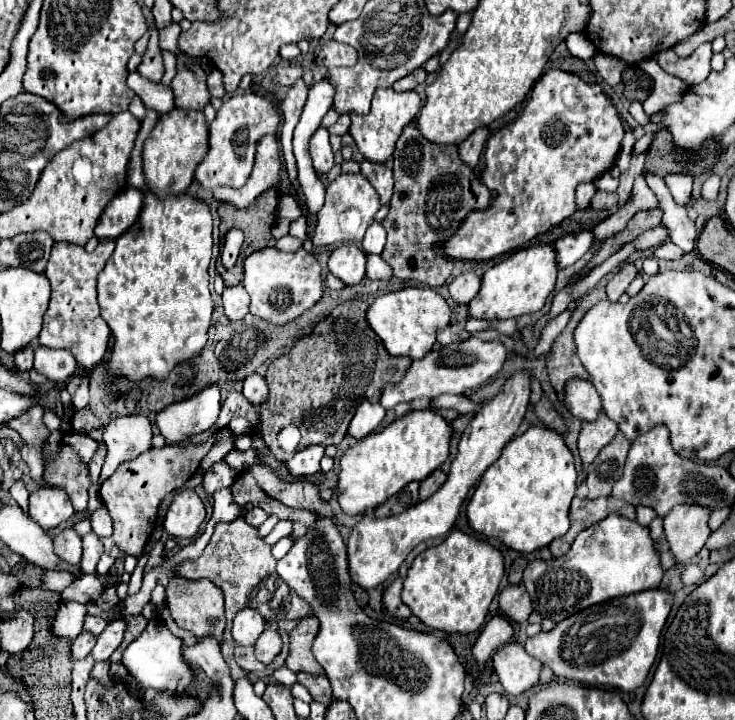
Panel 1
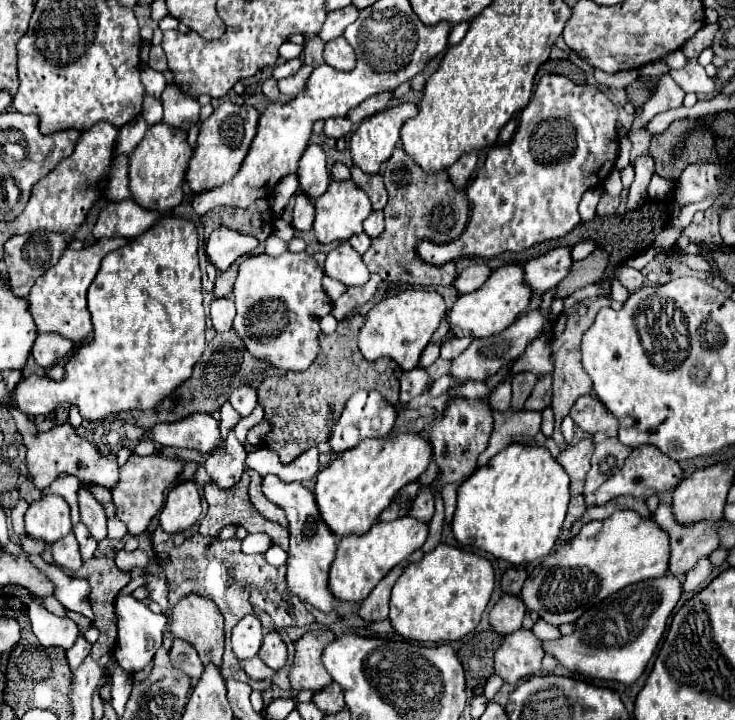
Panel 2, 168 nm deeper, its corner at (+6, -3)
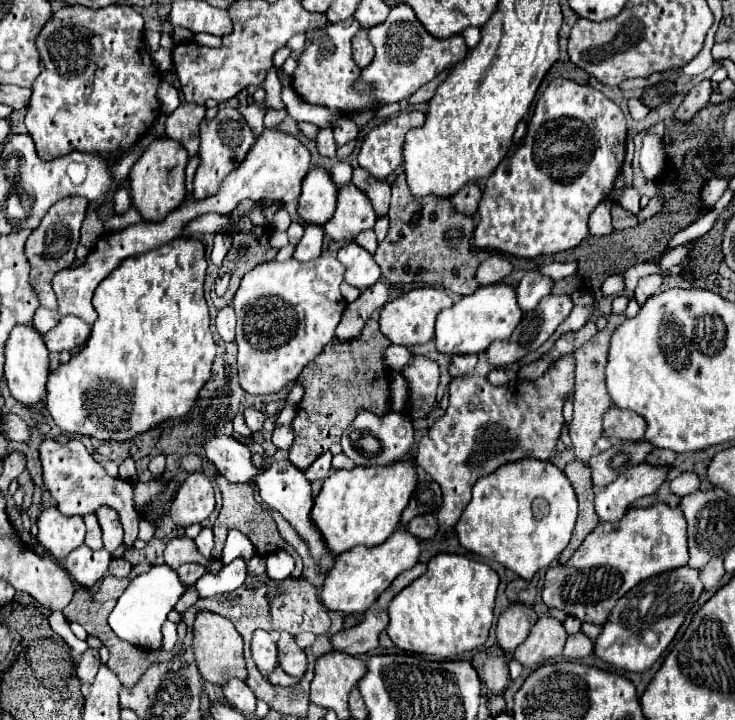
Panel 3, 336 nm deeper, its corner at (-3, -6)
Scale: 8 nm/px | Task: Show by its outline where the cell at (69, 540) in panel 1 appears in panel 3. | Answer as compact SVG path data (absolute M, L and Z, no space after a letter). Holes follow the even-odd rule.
M83 544L65 558L65 570L77 584L93 588L101 578L105 578L109 562L111 554L105 548L91 550Z

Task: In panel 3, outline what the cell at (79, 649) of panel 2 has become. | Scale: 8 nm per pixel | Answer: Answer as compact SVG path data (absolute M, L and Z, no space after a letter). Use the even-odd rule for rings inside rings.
M89 648L77 662L77 676L83 684L93 684L95 680L95 672L99 670L101 666L101 660L99 660L99 650L93 650Z

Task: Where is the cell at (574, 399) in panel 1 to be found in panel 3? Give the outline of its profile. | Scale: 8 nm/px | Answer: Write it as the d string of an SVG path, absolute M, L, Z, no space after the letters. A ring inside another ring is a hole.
M617 406L609 408L609 412L603 418L605 436L633 440L633 442L639 442L645 436L645 428L647 428L645 424L647 422L639 414L631 410L621 410Z

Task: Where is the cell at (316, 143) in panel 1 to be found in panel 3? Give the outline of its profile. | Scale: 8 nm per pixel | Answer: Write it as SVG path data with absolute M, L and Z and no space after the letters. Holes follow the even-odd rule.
M313 168L303 180L303 192L299 196L299 218L305 224L323 226L335 212L337 186L333 184L329 172L323 168Z

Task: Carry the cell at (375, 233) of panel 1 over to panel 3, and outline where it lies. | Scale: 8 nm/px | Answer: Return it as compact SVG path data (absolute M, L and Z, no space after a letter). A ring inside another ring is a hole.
M373 228L371 230L367 230L367 232L361 232L357 238L355 238L355 242L359 244L359 246L363 246L367 252L371 252L371 254L375 254L375 250L377 250L377 238L375 238L375 232L373 232Z

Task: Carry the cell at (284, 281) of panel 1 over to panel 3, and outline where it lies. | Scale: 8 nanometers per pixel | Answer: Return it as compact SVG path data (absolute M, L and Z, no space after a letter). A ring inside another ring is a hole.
M319 256L311 262L263 262L249 270L233 298L237 314L237 370L247 394L271 396L295 382L301 370L333 340L345 310L339 284L343 266L335 256Z

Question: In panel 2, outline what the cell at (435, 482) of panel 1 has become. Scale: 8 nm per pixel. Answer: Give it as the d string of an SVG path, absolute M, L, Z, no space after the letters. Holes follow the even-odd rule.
M422 485L418 491L418 497L412 503L410 515L420 519L420 521L430 521L434 515L434 495L428 485Z

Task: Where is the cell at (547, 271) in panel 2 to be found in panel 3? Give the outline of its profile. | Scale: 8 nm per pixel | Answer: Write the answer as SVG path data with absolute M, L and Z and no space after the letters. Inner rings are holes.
M529 270L517 286L517 304L521 312L533 310L543 296L551 294L551 286L553 286L553 280L541 278L535 270Z

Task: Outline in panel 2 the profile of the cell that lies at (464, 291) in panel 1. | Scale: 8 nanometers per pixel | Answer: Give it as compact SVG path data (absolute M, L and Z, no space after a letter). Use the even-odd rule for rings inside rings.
M478 263L478 265L470 265L466 267L454 281L454 287L458 291L458 295L466 295L466 293L472 293L476 291L490 275L490 267L484 265L484 263Z

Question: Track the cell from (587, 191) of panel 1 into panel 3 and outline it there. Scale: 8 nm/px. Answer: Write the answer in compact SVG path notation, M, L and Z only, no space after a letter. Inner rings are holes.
M603 200L589 216L589 234L593 236L605 236L611 234L613 226L611 226L611 202Z

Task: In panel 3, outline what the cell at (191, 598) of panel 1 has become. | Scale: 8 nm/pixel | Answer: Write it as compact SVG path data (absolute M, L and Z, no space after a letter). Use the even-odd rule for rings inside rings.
M199 612L195 620L195 640L193 640L193 650L197 658L197 666L201 676L217 686L227 684L231 678L247 680L247 668L245 668L245 656L243 656L243 638L231 624L231 620L213 614L213 612Z

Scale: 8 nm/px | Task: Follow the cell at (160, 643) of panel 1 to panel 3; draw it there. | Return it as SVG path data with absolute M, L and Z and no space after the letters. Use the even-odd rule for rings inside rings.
M165 564L151 566L149 572L139 574L129 582L127 590L121 594L115 610L109 616L109 626L121 640L127 640L145 650L161 650L161 642L163 642L161 626L165 624L167 614L173 610L173 606L179 602L185 590L187 588L181 584L175 570L171 570Z

